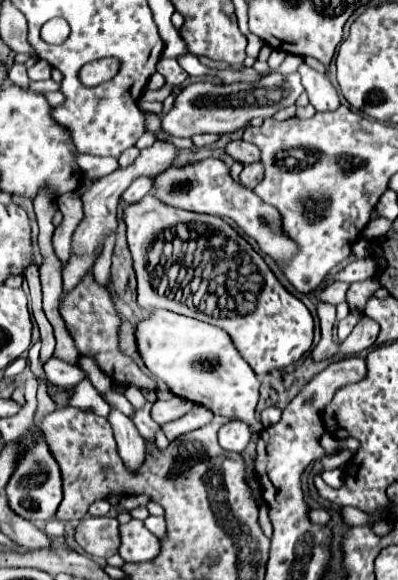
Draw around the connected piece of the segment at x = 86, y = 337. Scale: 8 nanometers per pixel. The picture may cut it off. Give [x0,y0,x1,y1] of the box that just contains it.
[61,271,155,389]

